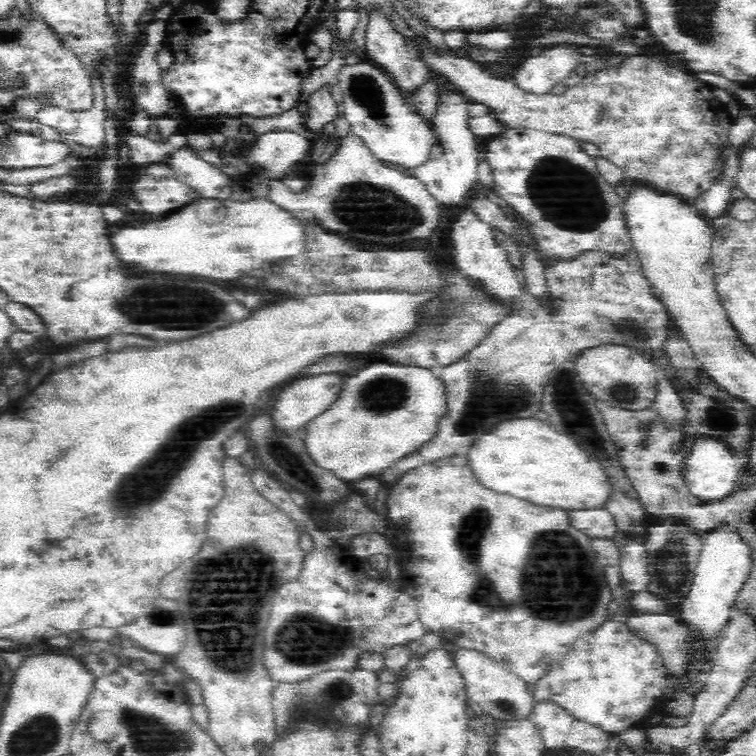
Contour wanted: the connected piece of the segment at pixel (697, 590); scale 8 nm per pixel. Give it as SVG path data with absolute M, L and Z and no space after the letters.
M716 530L702 540L691 588L682 599L679 618L702 633L705 642L720 638L720 632L732 616L732 601L749 571L749 550L729 532Z

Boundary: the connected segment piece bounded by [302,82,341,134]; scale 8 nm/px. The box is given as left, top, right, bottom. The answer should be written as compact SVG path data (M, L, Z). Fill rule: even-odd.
M328 82L311 93L307 101L309 110L302 119L303 124L310 132L321 134L322 126L341 114L340 105L334 99L334 88L339 88L338 84Z

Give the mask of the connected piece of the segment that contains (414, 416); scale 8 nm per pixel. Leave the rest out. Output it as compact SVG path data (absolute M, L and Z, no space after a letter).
M376 362L368 364L349 380L345 392L336 400L334 406L328 408L324 416L321 415L312 423L306 424L304 432L300 432L312 458L344 481L377 476L406 456L420 452L438 436L441 423L451 416L445 385L428 368L410 368L402 364Z

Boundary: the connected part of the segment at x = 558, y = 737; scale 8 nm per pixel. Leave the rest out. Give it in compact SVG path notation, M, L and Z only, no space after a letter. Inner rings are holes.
M540 701L530 716L544 739L547 748L563 747L570 734L575 717L552 701Z

